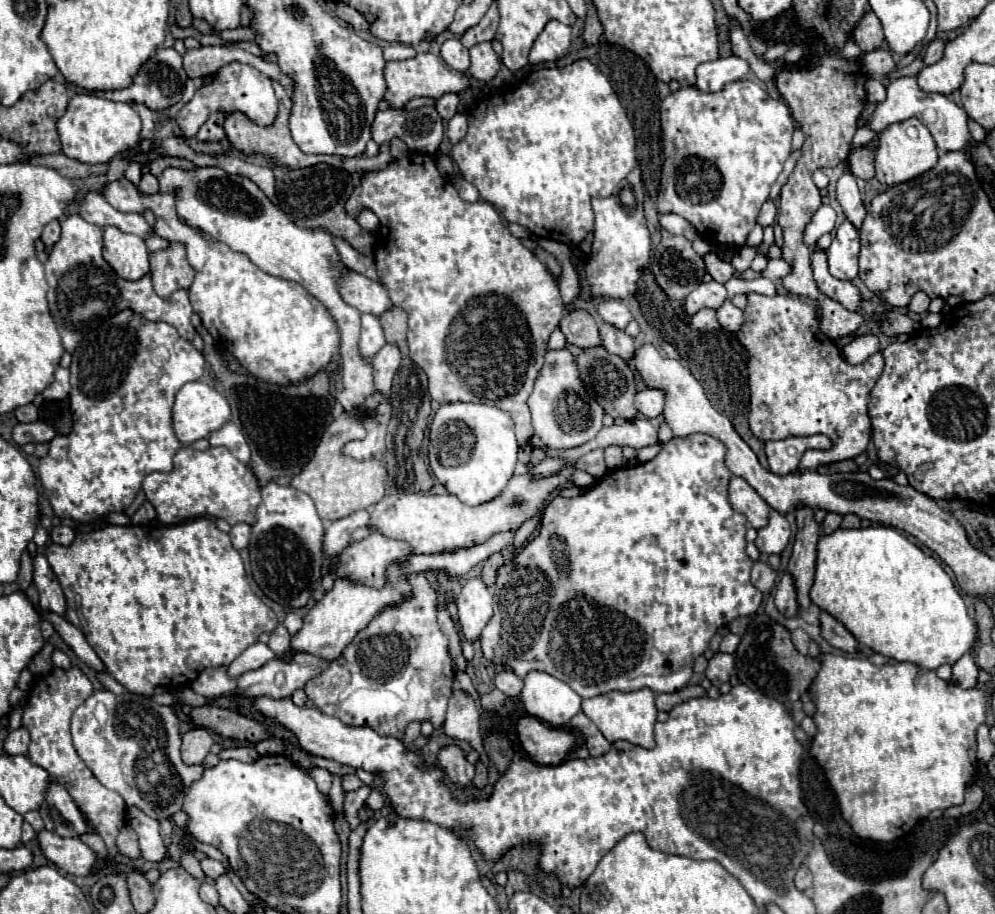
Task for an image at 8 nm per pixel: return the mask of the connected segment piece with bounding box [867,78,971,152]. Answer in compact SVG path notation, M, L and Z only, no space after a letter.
M899 78L899 80L893 80L889 86L887 86L887 98L883 102L877 104L875 112L871 114L871 118L867 120L867 126L875 132L875 138L871 142L867 142L867 148L869 150L875 150L877 144L879 144L879 136L881 132L895 124L895 122L901 122L901 120L907 120L907 118L919 118L927 130L931 132L931 136L935 138L935 144L941 152L957 152L957 150L963 150L969 146L971 142L971 134L969 134L969 116L963 108L959 108L955 102L951 102L947 96L943 94L927 94L923 92L915 78Z

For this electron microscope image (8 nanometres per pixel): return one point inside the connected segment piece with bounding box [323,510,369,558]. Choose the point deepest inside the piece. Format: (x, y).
(337, 536)

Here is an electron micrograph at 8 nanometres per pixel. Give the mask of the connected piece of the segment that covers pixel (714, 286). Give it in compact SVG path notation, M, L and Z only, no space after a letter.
M709 282L709 284L701 284L697 286L689 296L687 300L683 302L683 308L689 316L697 314L701 308L713 308L717 310L723 302L727 300L727 292L725 292L725 286L719 284L719 282Z

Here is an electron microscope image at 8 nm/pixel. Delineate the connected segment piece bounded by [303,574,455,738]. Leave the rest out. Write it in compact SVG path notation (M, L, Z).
M409 574L411 594L395 606L385 606L363 630L357 632L353 642L345 646L341 656L329 664L329 668L313 676L305 684L307 698L325 714L343 720L345 724L369 726L375 728L381 736L403 738L403 732L409 722L431 720L435 728L441 728L445 722L447 700L451 696L451 684L455 678L453 658L449 654L449 640L437 626L437 590L423 574Z

